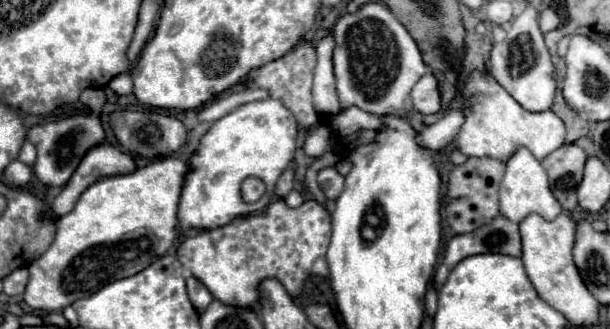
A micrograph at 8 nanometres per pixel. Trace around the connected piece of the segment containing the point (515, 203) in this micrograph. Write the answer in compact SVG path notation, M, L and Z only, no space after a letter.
M525 147L519 149L507 161L507 171L503 175L503 183L499 185L499 209L501 209L501 215L507 217L507 219L511 219L513 223L521 223L531 213L537 213L543 219L551 221L551 219L555 219L563 211L561 205L559 205L559 201L553 197L553 193L549 189L545 169L531 155L531 151L527 151Z

